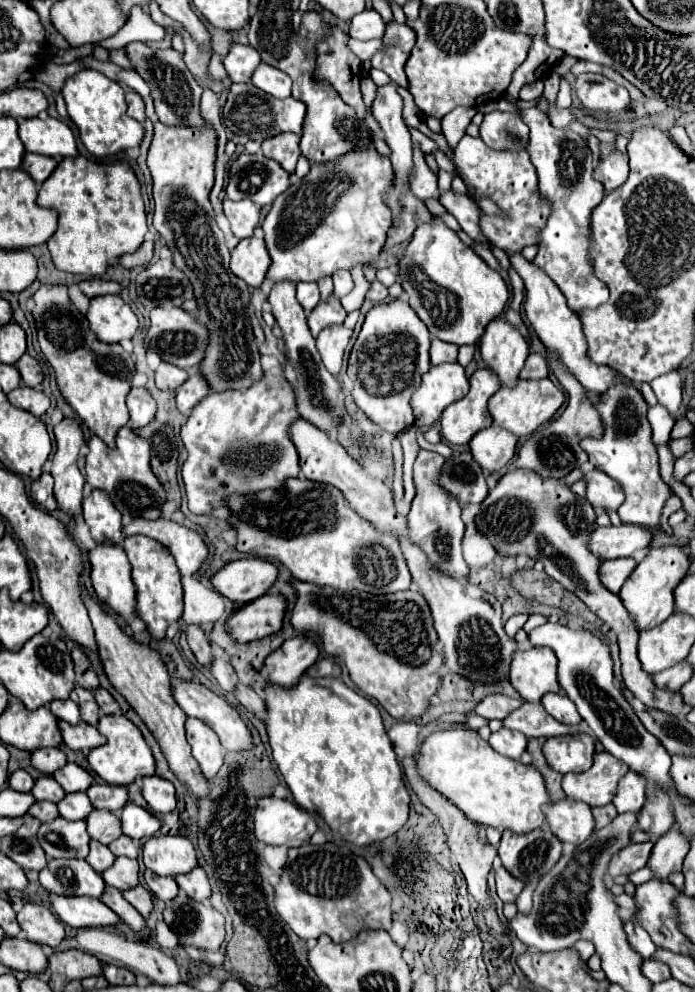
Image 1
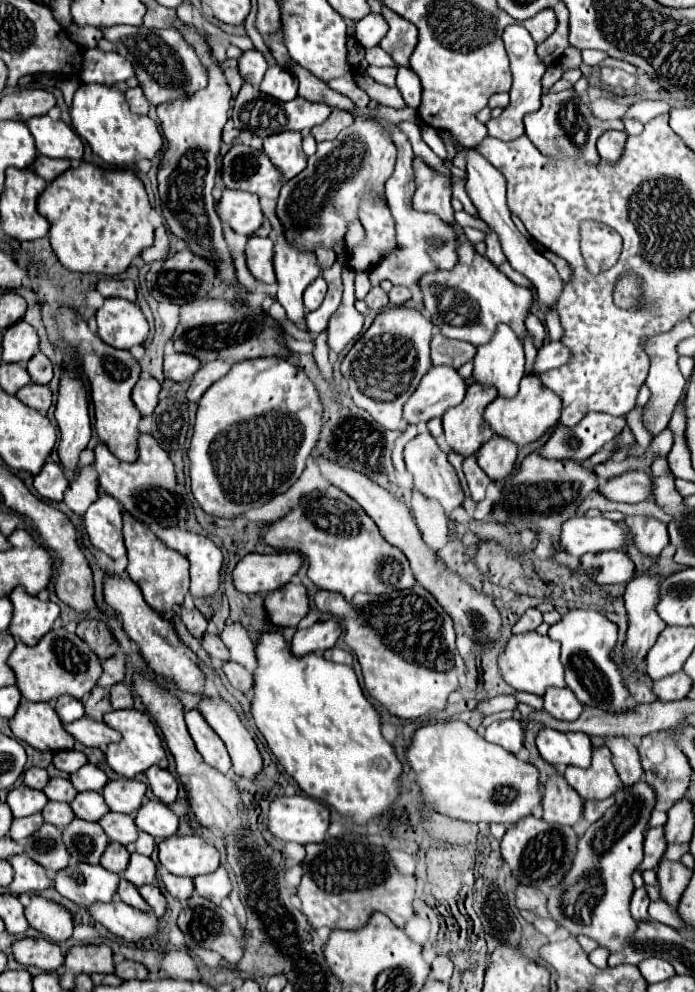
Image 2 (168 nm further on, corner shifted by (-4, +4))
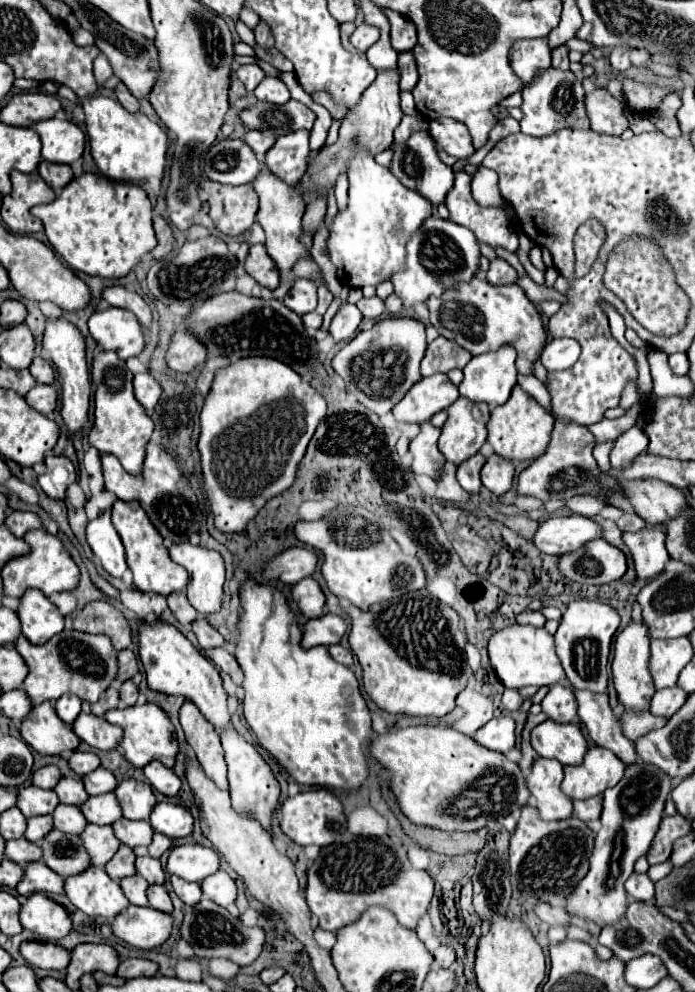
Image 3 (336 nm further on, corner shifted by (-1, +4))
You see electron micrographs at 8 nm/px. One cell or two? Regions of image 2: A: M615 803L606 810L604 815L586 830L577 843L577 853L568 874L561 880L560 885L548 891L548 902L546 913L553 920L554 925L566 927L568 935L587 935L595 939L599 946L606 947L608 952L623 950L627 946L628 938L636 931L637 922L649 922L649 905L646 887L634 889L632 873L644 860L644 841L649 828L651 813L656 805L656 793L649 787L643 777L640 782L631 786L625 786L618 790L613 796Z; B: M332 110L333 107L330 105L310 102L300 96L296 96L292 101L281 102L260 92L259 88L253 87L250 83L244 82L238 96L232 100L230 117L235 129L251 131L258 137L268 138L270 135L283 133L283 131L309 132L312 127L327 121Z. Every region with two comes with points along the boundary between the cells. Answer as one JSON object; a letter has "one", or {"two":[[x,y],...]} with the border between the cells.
{"A":{"two":[[635,890],[629,898],[629,910],[637,921]]},"B":"one"}

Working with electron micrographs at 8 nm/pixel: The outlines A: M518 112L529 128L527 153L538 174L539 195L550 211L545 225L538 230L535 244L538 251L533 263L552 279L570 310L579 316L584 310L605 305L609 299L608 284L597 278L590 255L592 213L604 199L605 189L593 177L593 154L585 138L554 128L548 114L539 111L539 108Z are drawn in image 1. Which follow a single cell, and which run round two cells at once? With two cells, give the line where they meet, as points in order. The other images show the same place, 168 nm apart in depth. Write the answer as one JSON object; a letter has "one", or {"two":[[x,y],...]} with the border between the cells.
{"A":"one"}

